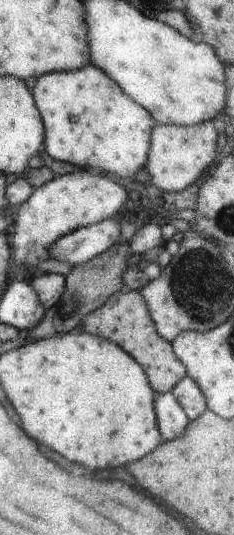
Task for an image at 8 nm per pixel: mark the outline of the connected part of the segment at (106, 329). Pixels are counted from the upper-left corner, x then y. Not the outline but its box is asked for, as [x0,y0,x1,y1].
[81,289,187,395]

